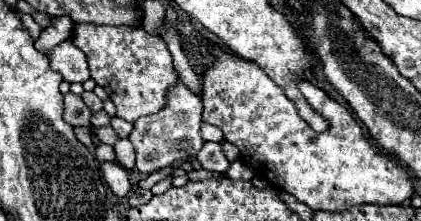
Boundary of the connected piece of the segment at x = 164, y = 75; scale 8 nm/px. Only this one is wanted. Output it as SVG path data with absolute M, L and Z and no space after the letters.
M76 24L72 42L86 52L92 80L96 80L96 84L100 84L116 104L118 118L136 122L140 116L154 114L164 106L164 92L178 76L162 38L154 38L144 28L134 26Z

